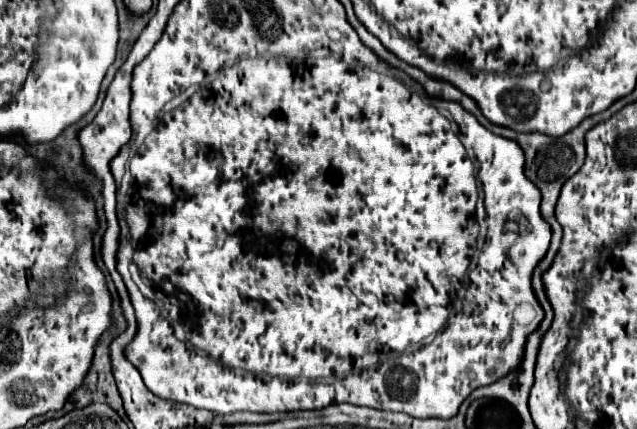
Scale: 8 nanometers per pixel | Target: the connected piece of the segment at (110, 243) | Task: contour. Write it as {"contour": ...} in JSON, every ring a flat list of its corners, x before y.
{"contour":[[109,223,107,231,105,231,105,235,103,235,101,257,103,257,103,263,105,263,105,267,107,267,107,271,109,271,111,279,113,279,113,283,115,283,115,287,117,287,119,297,123,297,123,295,125,295,125,287,123,287,123,281,121,281,117,269,115,269,115,249,117,249,117,227]]}

